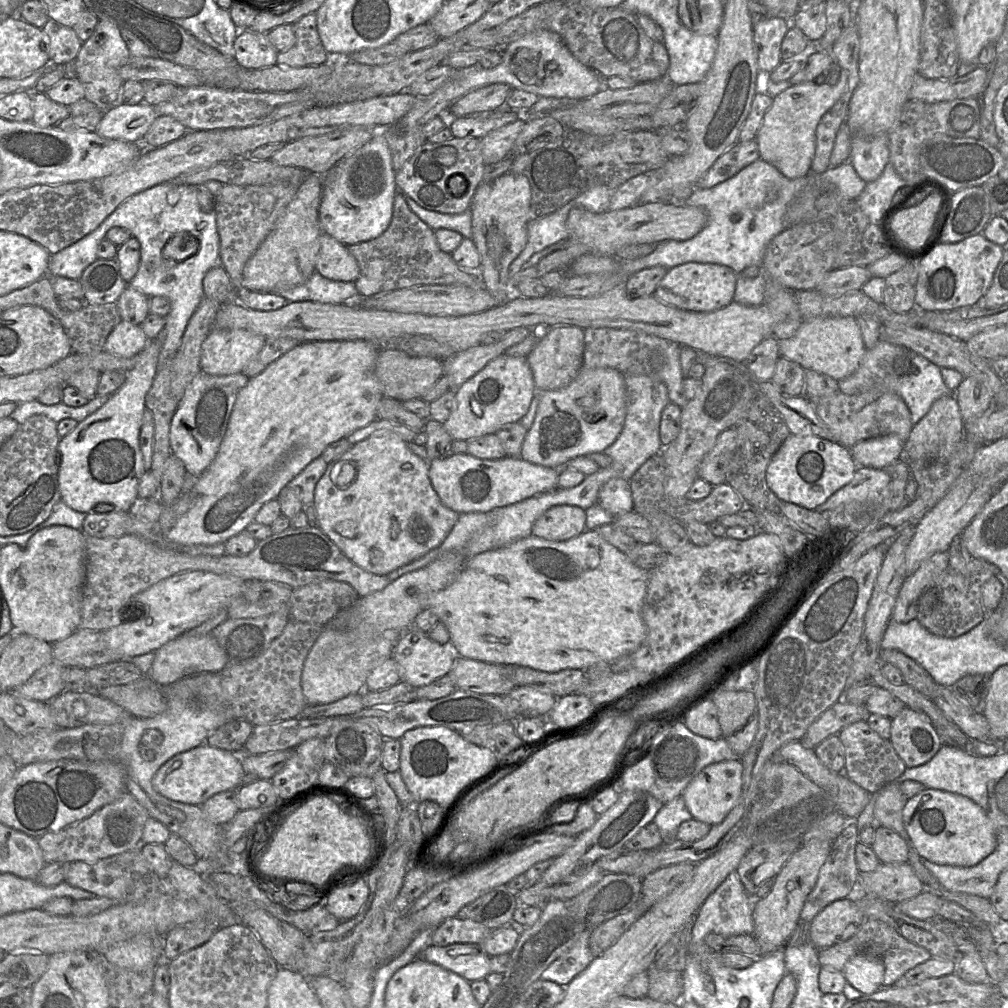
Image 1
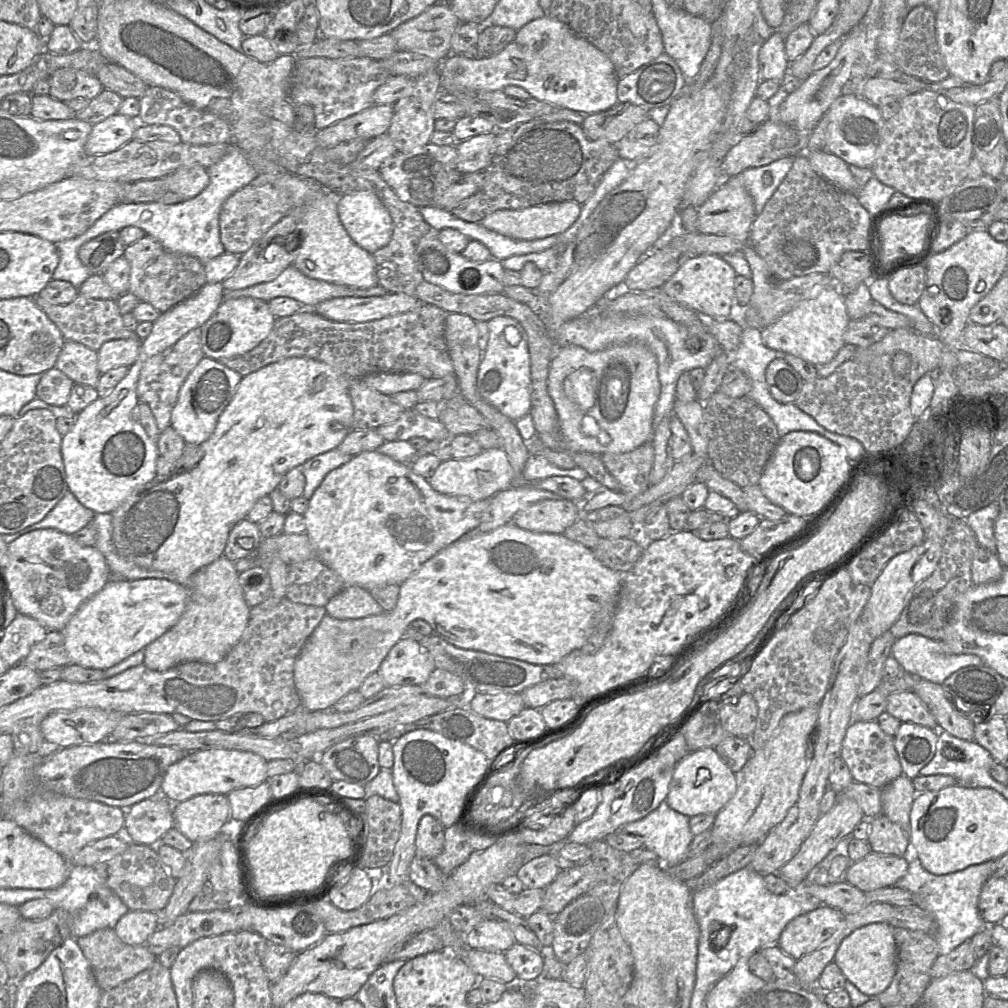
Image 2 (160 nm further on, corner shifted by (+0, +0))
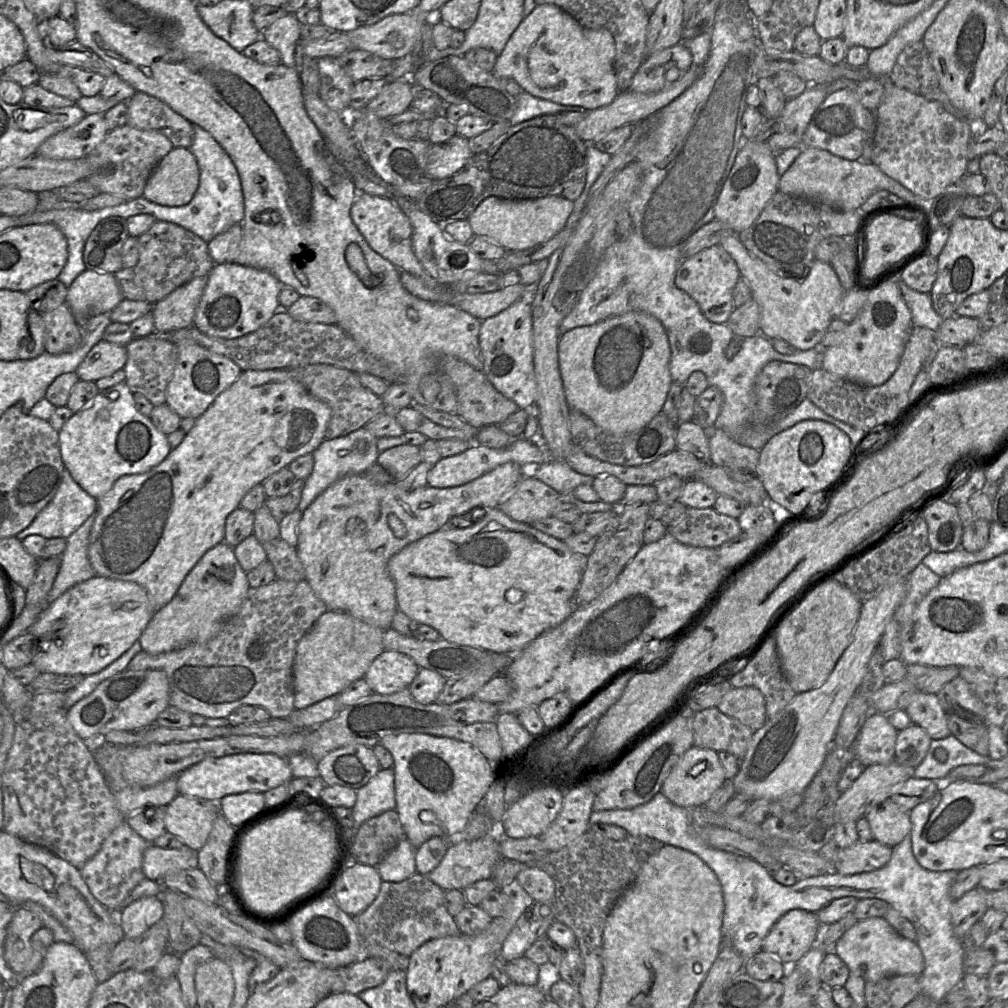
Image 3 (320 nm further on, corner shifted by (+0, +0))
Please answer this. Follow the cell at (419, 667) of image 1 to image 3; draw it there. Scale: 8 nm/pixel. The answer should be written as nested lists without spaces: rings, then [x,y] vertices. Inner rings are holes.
[[[384,650],[371,663],[364,679],[373,693],[390,695],[408,688],[419,669],[409,656],[397,651]]]

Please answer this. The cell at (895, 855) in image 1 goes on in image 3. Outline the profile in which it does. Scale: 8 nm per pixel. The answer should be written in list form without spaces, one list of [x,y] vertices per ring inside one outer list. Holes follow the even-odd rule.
[[[890,798],[874,805],[866,812],[874,839],[891,848],[911,833],[910,812],[901,808]]]

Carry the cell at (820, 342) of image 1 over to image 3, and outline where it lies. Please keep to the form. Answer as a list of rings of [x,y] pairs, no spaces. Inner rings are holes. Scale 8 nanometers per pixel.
[[[738,234],[724,236],[719,244],[737,264],[741,277],[751,289],[752,298],[759,305],[760,333],[769,339],[782,339],[797,350],[806,351],[819,347],[845,294],[831,264],[815,259],[804,279],[781,277],[752,255],[739,240]]]

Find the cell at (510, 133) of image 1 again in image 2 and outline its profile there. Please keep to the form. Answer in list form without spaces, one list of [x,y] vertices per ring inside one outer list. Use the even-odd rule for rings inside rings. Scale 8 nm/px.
[[[496,131],[480,134],[455,143],[457,168],[462,173],[474,173],[486,168],[493,155]]]

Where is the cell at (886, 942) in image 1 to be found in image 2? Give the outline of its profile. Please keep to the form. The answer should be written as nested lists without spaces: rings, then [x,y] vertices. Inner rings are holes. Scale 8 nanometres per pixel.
[[[892,927],[898,950],[898,965],[895,976],[882,993],[874,998],[883,1006],[915,1007],[931,982],[931,967],[939,956],[939,946],[933,935],[905,928]]]

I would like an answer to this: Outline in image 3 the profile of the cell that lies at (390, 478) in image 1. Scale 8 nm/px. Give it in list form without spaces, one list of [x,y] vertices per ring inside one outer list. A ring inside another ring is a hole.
[[[506,462],[461,486],[438,488],[426,485],[414,490],[403,489],[396,479],[378,485],[369,481],[364,474],[343,476],[322,492],[303,512],[296,549],[305,568],[305,580],[328,610],[345,612],[358,620],[387,630],[391,628],[398,611],[395,584],[387,571],[390,558],[407,545],[440,530],[454,516],[472,513],[474,509],[499,507],[524,475],[523,466],[516,462]]]

